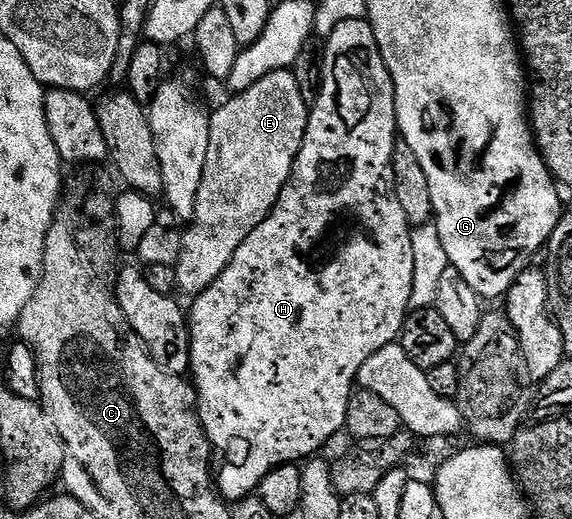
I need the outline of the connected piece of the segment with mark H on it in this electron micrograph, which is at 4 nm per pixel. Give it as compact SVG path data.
M368 18L343 21L339 25L335 25L335 29L330 33L328 39L325 40L325 68L323 69L323 77L321 78L321 89L317 93L316 103L312 104L309 112L309 124L307 125L307 133L305 134L305 143L301 146L301 152L295 161L291 177L287 181L287 185L283 189L283 193L279 197L276 207L273 208L273 212L263 221L263 225L259 225L259 229L255 229L255 233L251 233L251 237L247 237L247 241L243 241L243 245L239 245L239 249L235 253L235 257L231 257L227 269L223 269L223 273L219 273L217 280L203 294L196 296L192 300L193 308L190 306L187 311L191 382L197 393L197 410L201 416L201 424L205 427L205 435L209 438L216 458L217 455L221 458L221 464L218 467L216 464L215 467L215 486L221 498L226 501L240 501L250 498L263 481L263 477L267 477L267 473L271 469L282 467L285 463L297 463L298 461L305 461L310 457L316 456L320 452L317 450L328 439L335 438L340 431L344 432L346 430L345 418L347 417L347 405L349 404L349 398L354 393L359 369L363 369L367 357L379 353L379 349L383 349L387 345L398 342L401 330L405 324L405 316L411 310L409 305L411 301L411 281L415 278L415 257L411 254L411 237L413 236L413 232L411 225L407 221L407 217L403 213L403 205L399 205L399 197L397 196L397 188L395 186L395 173L393 172L393 150L397 148L399 142L398 135L393 78L383 61L383 57L379 53L379 45L375 41L375 33L371 29Z

